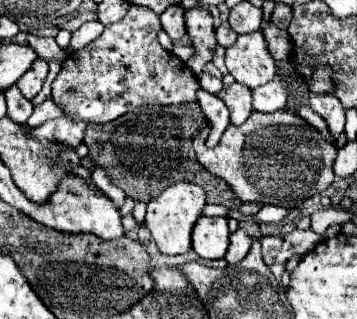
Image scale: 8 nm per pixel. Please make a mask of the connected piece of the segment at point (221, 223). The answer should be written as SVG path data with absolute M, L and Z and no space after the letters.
M199 217L193 227L193 251L203 259L223 259L229 247L225 217Z

